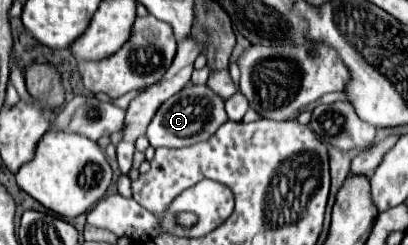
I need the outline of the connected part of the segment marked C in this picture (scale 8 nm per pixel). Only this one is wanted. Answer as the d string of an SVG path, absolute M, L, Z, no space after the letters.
M187 85L171 99L167 99L161 109L157 109L153 121L147 127L147 137L151 147L189 147L207 141L225 121L225 101L217 97L207 85Z

